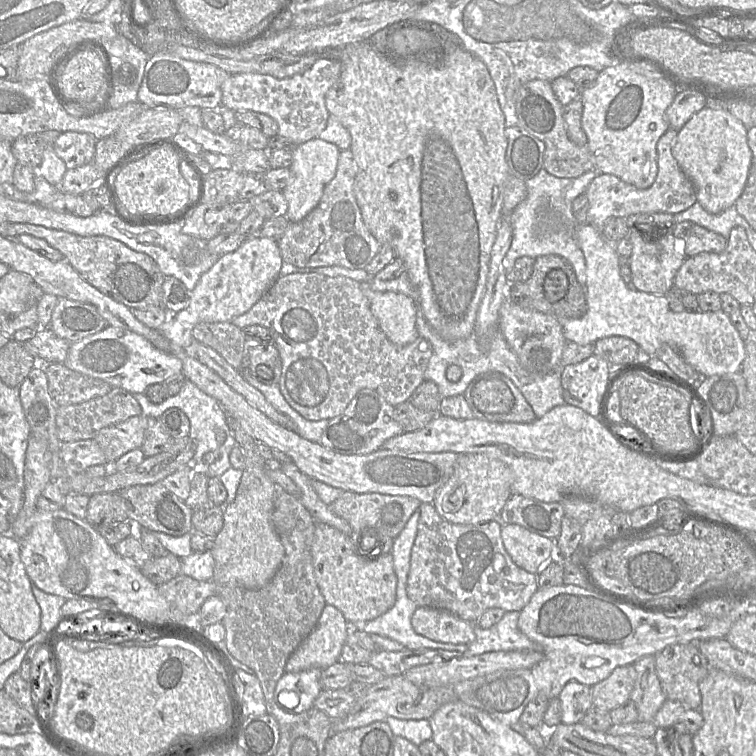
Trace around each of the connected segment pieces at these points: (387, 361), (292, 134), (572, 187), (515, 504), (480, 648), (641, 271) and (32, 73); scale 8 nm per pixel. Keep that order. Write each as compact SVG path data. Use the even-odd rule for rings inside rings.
M297 273L284 277L278 277L269 290L262 298L247 312L235 317L231 322L240 329L251 325L264 326L272 333L273 343L277 347L282 361L282 373L279 380L279 389L288 404L305 419L319 421L322 419L332 419L342 414L345 408L355 395L364 388L375 390L390 405L396 407L401 403L408 401L416 388L423 382L424 374L427 369L430 357L433 354L432 344L418 337L415 341L407 345L397 345L391 342L385 333L381 330L378 321L372 314L368 299L363 294L360 283L347 277L337 276L329 277L318 273Z
M320 58L302 74L278 79L260 73L237 73L223 82L222 107L234 112L250 110L271 116L278 124L278 134L290 141L291 147L318 138L325 129L329 112L326 108L327 91L338 81L341 63L336 59Z
M542 168L534 177L525 181L527 188L526 198L510 214L512 241L503 259L503 267L507 273L513 268L515 261L520 257L528 256L535 259L544 255L558 255L569 261L575 271L578 282L585 289L586 262L584 254L573 234L575 223L572 203L575 198L585 193L590 182L598 174L596 170L590 170L577 178L558 178ZM545 207L551 207L562 216L568 224L567 231L541 233L538 227L538 214Z
M513 493L505 504L501 525L516 524L532 533L556 541L561 533L564 508L559 502L546 503Z
M506 612L503 618L488 629L475 628L476 638L467 645L462 657L479 656L501 650L533 650L542 652L542 647L530 640L518 628L520 612Z
M635 227L629 228L627 238L633 245L632 255L630 257L630 269L632 273L633 284L636 289L645 293L654 295L666 295L674 286L674 277L682 266L686 256L682 253L682 246L677 246L677 239L668 230L662 231L662 234L646 230L647 235L653 235L656 240L650 241Z
M85 16L41 32L19 45L17 79L33 80L46 78L47 80L59 58L71 47L87 42L104 45L103 43L115 38L117 35L119 34L114 24L93 22Z

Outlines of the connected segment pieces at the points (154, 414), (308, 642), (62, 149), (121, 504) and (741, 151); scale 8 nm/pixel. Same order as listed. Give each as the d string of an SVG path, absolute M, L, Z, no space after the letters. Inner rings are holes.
M186 379L178 394L167 397L159 404L152 403L143 393L132 395L140 404L142 416L145 418L158 419L170 408L177 408L187 416L190 422L190 431L188 436L196 445L195 454L191 460L193 471L201 471L208 477L220 477L224 472L232 467L229 455L232 448L236 445L236 441L227 425L226 414L216 399L202 392L194 383ZM211 451L215 451L217 457L214 462L207 464L203 462L202 457Z
M326 604L318 624L287 660L285 671L297 673L304 670L328 668L341 660L341 652L351 626L342 612Z
M61 132L53 144L53 150L69 170L92 162L96 142L96 138L89 133Z
M118 492L91 495L85 520L96 529L104 525L128 521L124 499Z
M705 106L688 120L672 144L673 157L694 184L697 201L710 214L734 206L744 190L752 160L747 132L728 111Z

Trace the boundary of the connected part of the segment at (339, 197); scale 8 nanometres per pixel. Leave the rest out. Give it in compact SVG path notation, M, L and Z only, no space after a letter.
M350 150L339 154L335 177L325 186L318 205L302 220L289 223L277 241L282 260L298 268L342 266L364 269L381 244L366 228L354 194L357 164Z

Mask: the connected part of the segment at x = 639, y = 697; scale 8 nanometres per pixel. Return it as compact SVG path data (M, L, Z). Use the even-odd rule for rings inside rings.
M643 656L632 664L636 678L630 700L637 708L638 721L642 722L653 722L667 699L656 673L655 656Z

